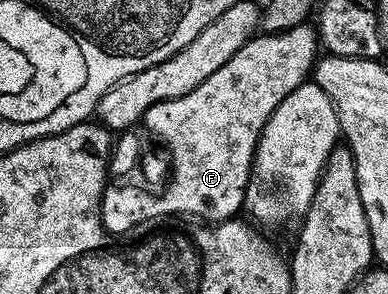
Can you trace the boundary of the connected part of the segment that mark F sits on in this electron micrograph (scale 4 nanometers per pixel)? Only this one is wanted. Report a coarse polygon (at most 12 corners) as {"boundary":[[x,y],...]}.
{"boundary":[[304,24],[256,33],[141,123],[163,194],[108,185],[108,234],[243,210],[271,113],[312,77]]}

